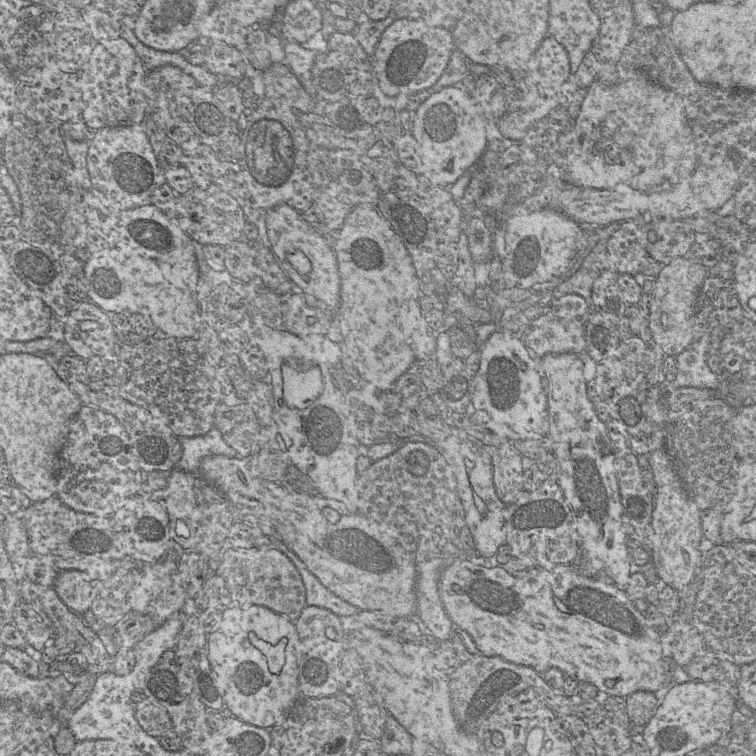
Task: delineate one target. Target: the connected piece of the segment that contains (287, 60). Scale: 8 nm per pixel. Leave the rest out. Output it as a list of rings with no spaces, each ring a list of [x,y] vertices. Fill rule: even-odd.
[[[291,39],[284,40],[284,57],[280,63],[287,65],[300,80],[305,90],[315,99],[316,90],[313,83],[313,66],[318,53],[302,47]]]

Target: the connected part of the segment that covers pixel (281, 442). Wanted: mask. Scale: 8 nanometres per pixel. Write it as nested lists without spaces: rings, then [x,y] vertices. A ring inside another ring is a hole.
[[[245,316],[238,325],[248,335],[250,345],[256,345],[263,352],[269,366],[269,377],[261,381],[272,385],[272,401],[255,407],[258,419],[257,438],[251,454],[242,457],[248,460],[249,471],[261,469],[261,479],[279,483],[287,474],[288,466],[293,464],[312,481],[319,496],[336,500],[354,496],[358,475],[356,463],[363,447],[357,438],[357,418],[348,404],[348,398],[332,379],[332,369],[341,365],[339,345],[325,335],[301,337],[288,331],[275,330],[266,326],[261,317]]]

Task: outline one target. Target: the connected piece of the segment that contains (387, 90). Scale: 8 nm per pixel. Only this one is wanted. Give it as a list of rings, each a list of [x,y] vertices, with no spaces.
[[[425,16],[420,19],[396,19],[382,34],[372,56],[372,71],[384,94],[411,95],[434,85],[445,71],[455,49],[452,30],[425,22]]]

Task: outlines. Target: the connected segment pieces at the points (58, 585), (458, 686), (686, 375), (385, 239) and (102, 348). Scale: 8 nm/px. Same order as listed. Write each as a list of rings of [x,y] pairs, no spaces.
[[[69,569],[59,572],[54,588],[60,599],[73,612],[84,615],[90,611],[93,584],[81,571]]]
[[[479,655],[465,663],[462,663],[462,665],[450,676],[449,678],[449,686],[450,686],[450,692],[451,692],[451,699],[452,699],[452,707],[453,712],[456,717],[456,720],[460,727],[465,730],[468,733],[477,733],[482,723],[489,717],[489,715],[496,709],[498,704],[506,697],[519,693],[521,691],[534,691],[535,695],[539,698],[541,698],[553,711],[556,715],[571,715],[571,714],[577,714],[577,705],[582,703],[584,700],[596,700],[596,699],[578,699],[578,698],[571,698],[566,696],[562,693],[562,691],[555,691],[553,690],[547,682],[544,680],[543,676],[536,672],[532,667],[525,666],[525,665],[519,665],[515,664],[509,661],[504,660],[501,657],[498,656],[486,656],[486,655]]]
[[[693,348],[676,356],[677,375],[674,387],[694,387],[700,389],[718,390],[720,377],[715,374],[707,363],[707,357],[699,354]]]
[[[376,204],[354,207],[338,233],[334,248],[341,281],[337,325],[360,377],[374,384],[380,391],[388,391],[415,360],[434,358],[436,332],[428,326],[424,313],[436,307],[433,307],[428,297],[420,295],[412,259],[403,241],[380,214]]]
[[[89,299],[76,304],[65,317],[64,342],[83,359],[117,353],[115,327],[107,314]]]

